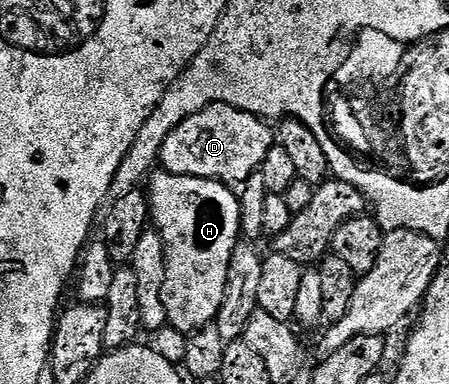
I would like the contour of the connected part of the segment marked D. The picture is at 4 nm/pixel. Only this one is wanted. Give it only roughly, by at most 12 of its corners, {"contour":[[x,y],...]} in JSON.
{"contour":[[211,103],[162,141],[175,175],[243,185],[274,131],[258,115]]}

